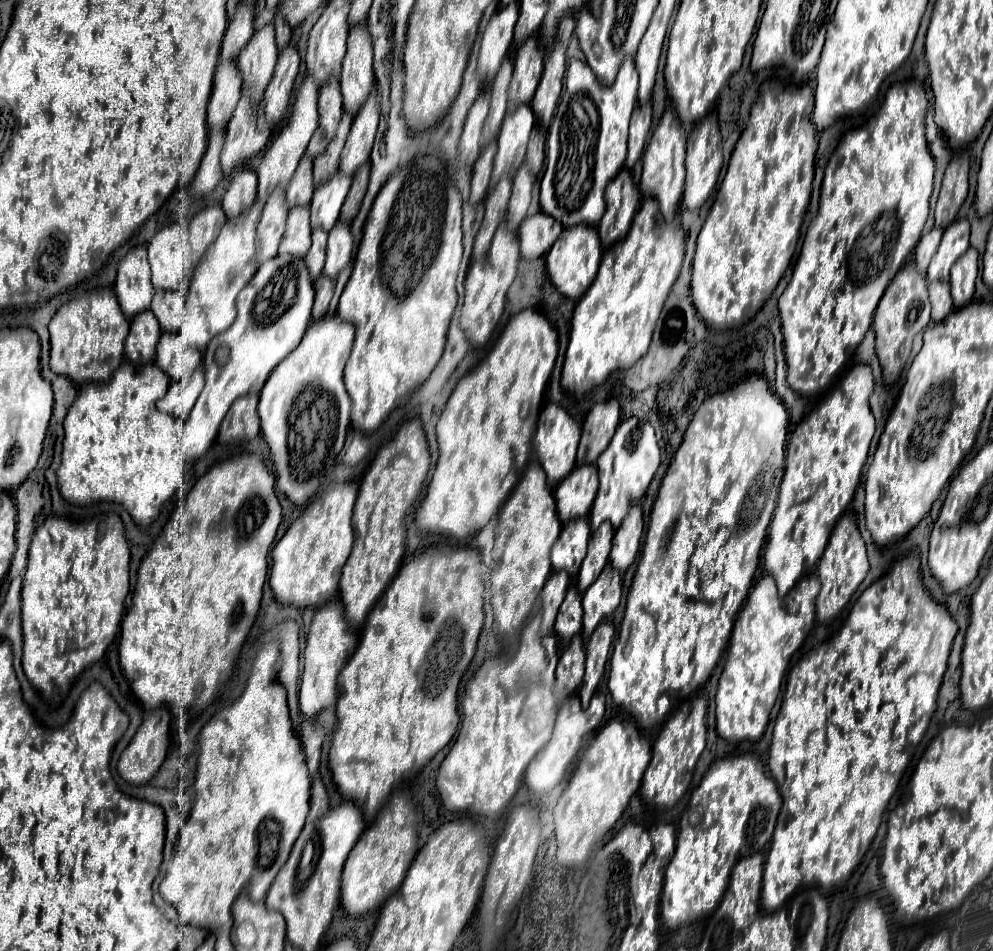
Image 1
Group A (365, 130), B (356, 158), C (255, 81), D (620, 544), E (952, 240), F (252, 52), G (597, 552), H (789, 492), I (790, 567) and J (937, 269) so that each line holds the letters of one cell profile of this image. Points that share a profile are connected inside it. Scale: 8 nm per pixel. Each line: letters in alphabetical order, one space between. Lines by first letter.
A B
C F
D
E J
G
H I

